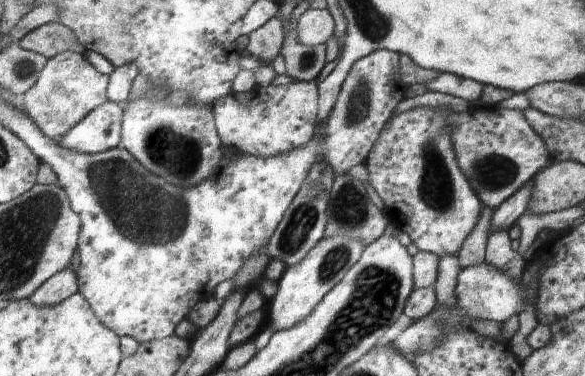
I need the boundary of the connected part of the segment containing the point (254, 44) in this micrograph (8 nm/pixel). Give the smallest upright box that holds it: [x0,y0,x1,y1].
[246,17,283,63]

